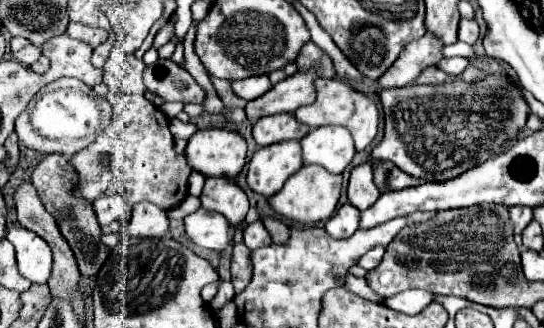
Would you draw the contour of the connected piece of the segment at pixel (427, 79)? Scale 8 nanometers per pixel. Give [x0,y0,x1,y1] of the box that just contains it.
[415,66,455,84]

